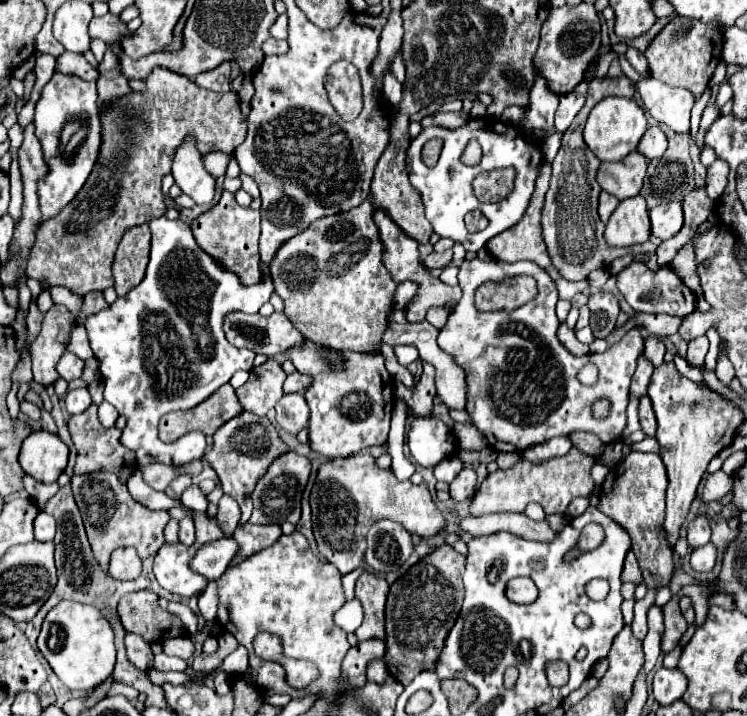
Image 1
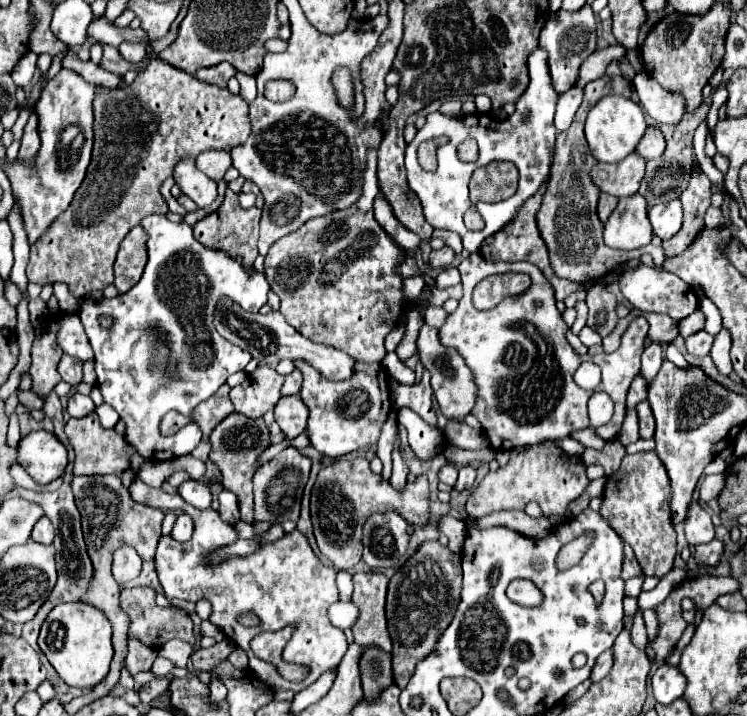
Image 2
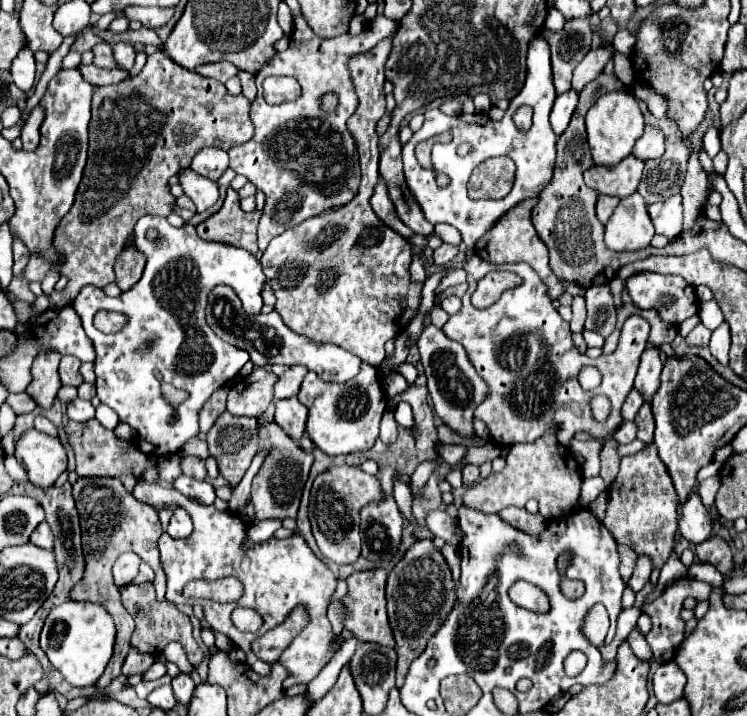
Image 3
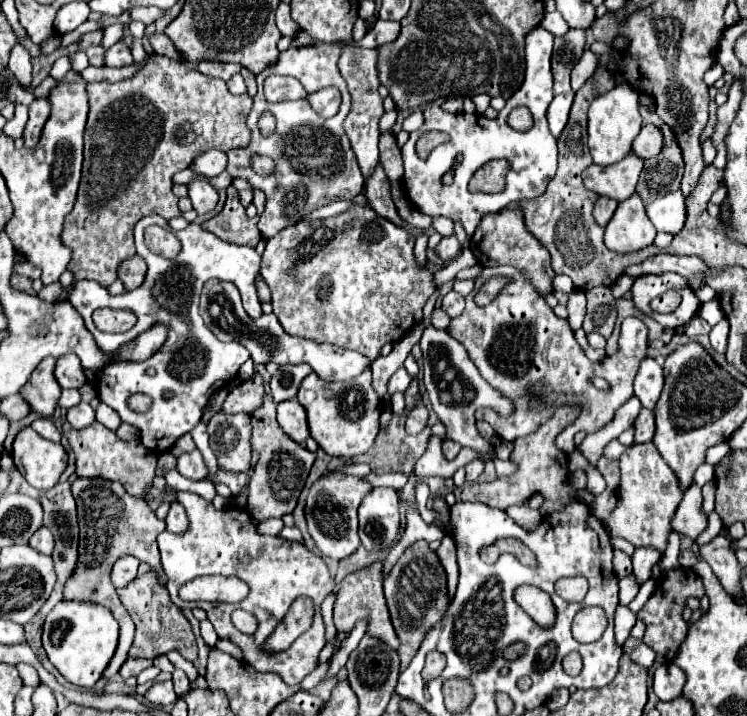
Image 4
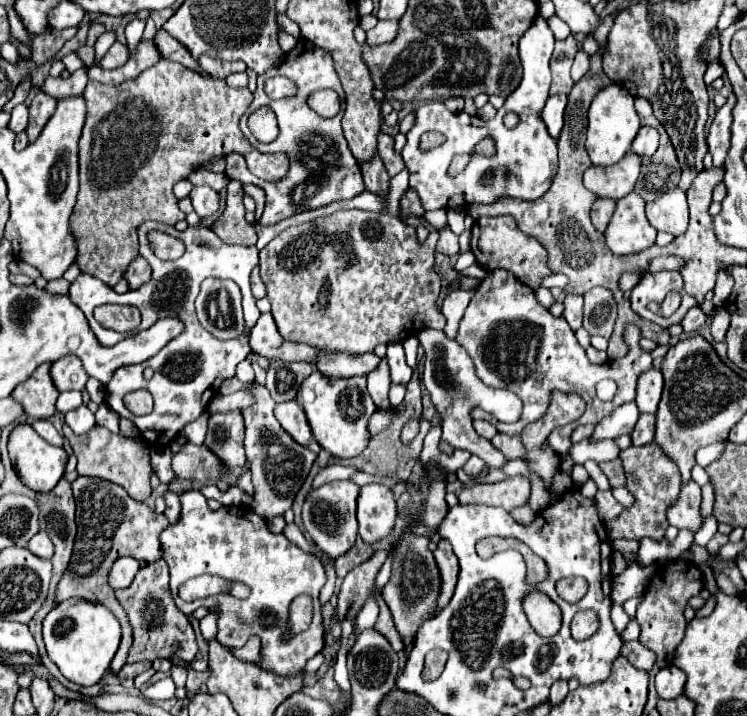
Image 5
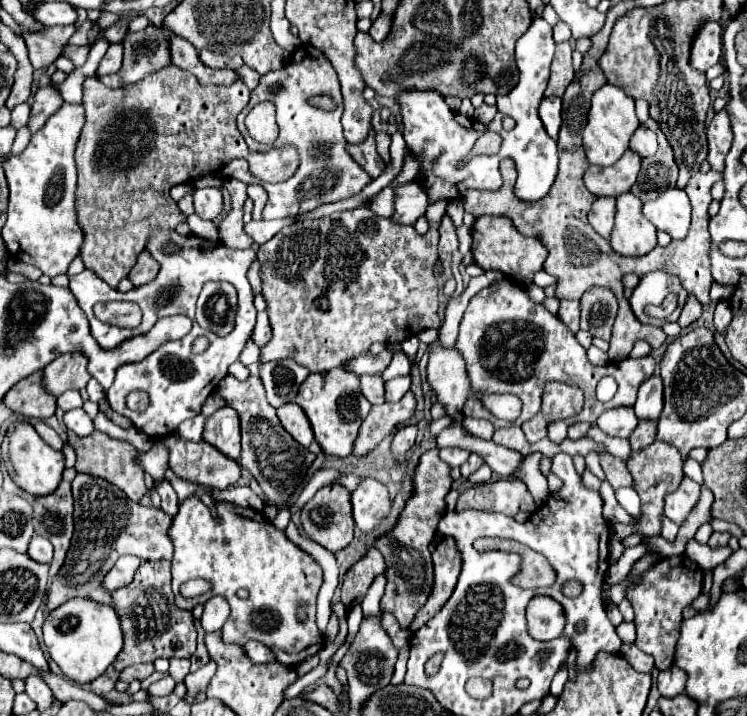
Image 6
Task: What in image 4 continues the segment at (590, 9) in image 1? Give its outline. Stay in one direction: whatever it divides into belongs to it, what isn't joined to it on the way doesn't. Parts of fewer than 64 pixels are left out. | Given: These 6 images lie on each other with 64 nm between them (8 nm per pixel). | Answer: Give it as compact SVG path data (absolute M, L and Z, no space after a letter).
M570 28L566 36L554 38L552 52L552 74L554 74L554 94L570 92L570 70L580 60L586 48L586 32Z

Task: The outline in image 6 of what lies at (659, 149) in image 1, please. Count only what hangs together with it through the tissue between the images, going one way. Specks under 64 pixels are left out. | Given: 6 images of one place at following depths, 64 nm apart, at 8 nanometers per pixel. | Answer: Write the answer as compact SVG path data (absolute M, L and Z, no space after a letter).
M640 126L640 128L634 132L632 140L630 140L630 150L636 152L636 154L640 154L642 158L646 158L646 156L654 154L656 148L658 148L656 134L654 134L652 130L648 130L646 126Z

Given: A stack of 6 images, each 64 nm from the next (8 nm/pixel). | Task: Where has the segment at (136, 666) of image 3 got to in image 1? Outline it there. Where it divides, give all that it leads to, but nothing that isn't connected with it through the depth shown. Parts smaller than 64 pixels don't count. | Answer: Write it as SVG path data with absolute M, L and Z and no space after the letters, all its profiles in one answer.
M126 632L124 636L124 644L126 644L126 654L128 660L138 666L140 670L150 670L152 668L152 650L150 644L144 642L144 638L140 634L130 634Z

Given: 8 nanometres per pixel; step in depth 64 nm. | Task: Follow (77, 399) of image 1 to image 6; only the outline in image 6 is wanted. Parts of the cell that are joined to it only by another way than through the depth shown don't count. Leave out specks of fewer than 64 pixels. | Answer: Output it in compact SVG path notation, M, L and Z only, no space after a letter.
M84 408L68 410L68 412L64 414L64 424L66 424L68 430L72 430L72 432L78 434L78 436L88 436L90 430L94 430L92 418L84 412Z

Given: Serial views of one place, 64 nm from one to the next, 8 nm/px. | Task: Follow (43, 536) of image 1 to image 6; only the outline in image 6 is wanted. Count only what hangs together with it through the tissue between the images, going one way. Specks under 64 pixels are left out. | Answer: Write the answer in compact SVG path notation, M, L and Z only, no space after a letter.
M34 536L34 538L30 540L30 546L28 546L28 556L34 558L36 562L48 564L48 562L52 560L50 540L48 540L48 538L42 538L42 536Z

